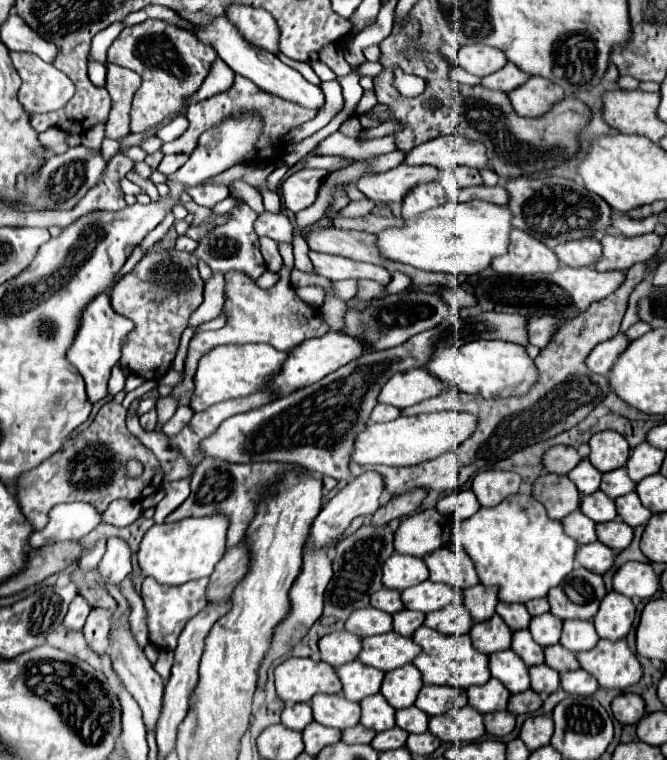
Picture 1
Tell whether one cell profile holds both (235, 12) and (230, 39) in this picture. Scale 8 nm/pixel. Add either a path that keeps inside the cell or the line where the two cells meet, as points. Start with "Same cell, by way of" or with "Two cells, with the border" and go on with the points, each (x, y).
Two cells, with the border (226, 16), (232, 21), (232, 24), (235, 24), (239, 33), (251, 45), (254, 45), (257, 49), (264, 49), (269, 53), (279, 56)

